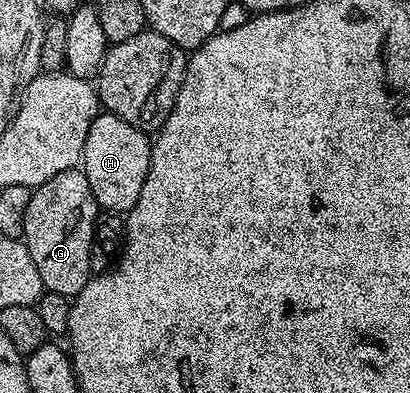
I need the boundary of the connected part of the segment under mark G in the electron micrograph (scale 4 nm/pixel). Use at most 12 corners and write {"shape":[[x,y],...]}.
{"shape":[[80,168],[33,190],[23,240],[48,292],[91,276],[97,200]]}

